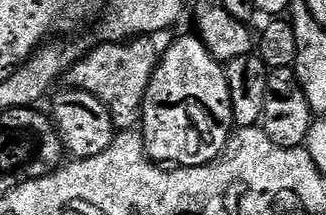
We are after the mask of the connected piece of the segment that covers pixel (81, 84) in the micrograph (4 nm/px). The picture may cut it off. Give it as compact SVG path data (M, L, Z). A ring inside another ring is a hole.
M138 36L124 42L110 42L94 45L69 70L67 82L74 90L90 93L102 102L110 112L111 120L121 132L133 132L141 121L141 105L147 92L152 74L156 72L159 50L152 46L150 39Z

